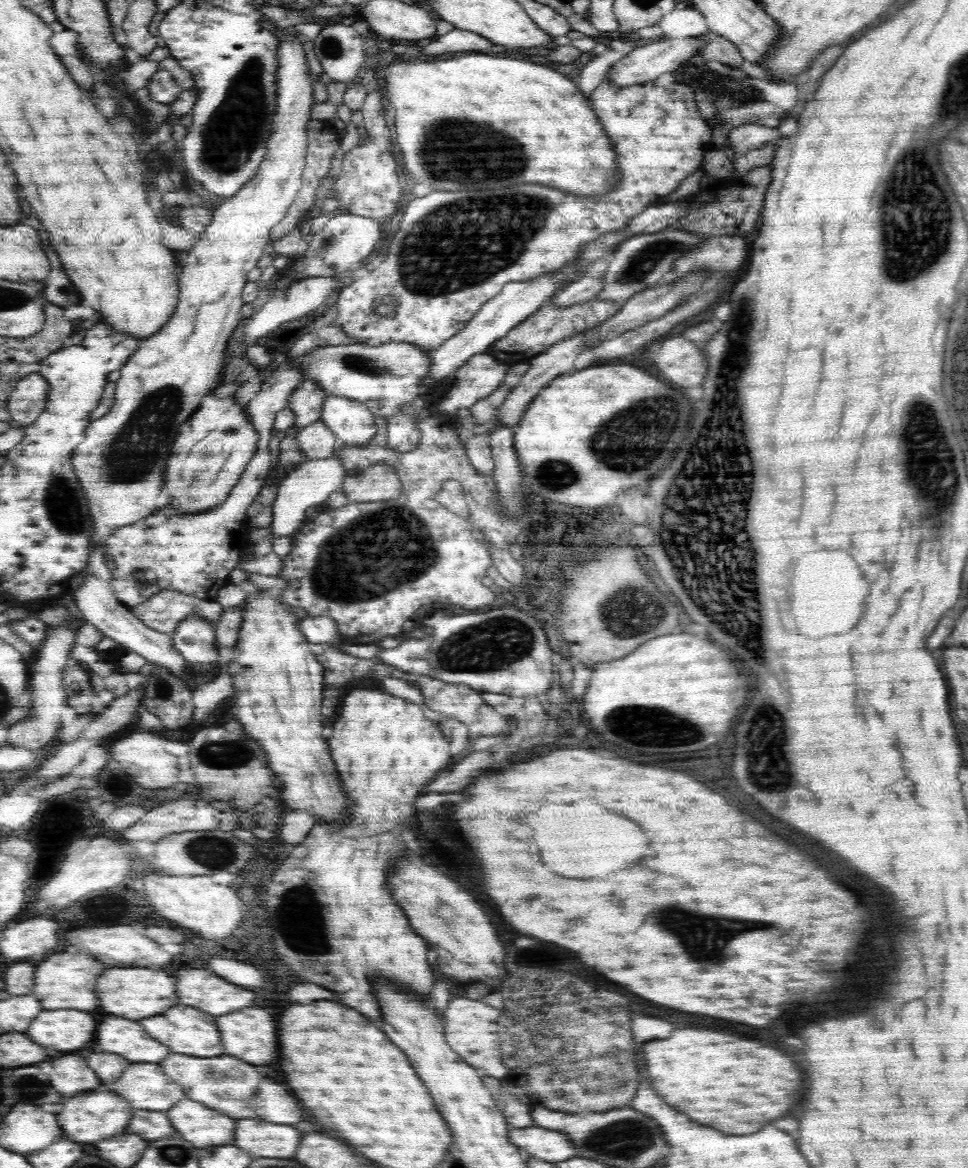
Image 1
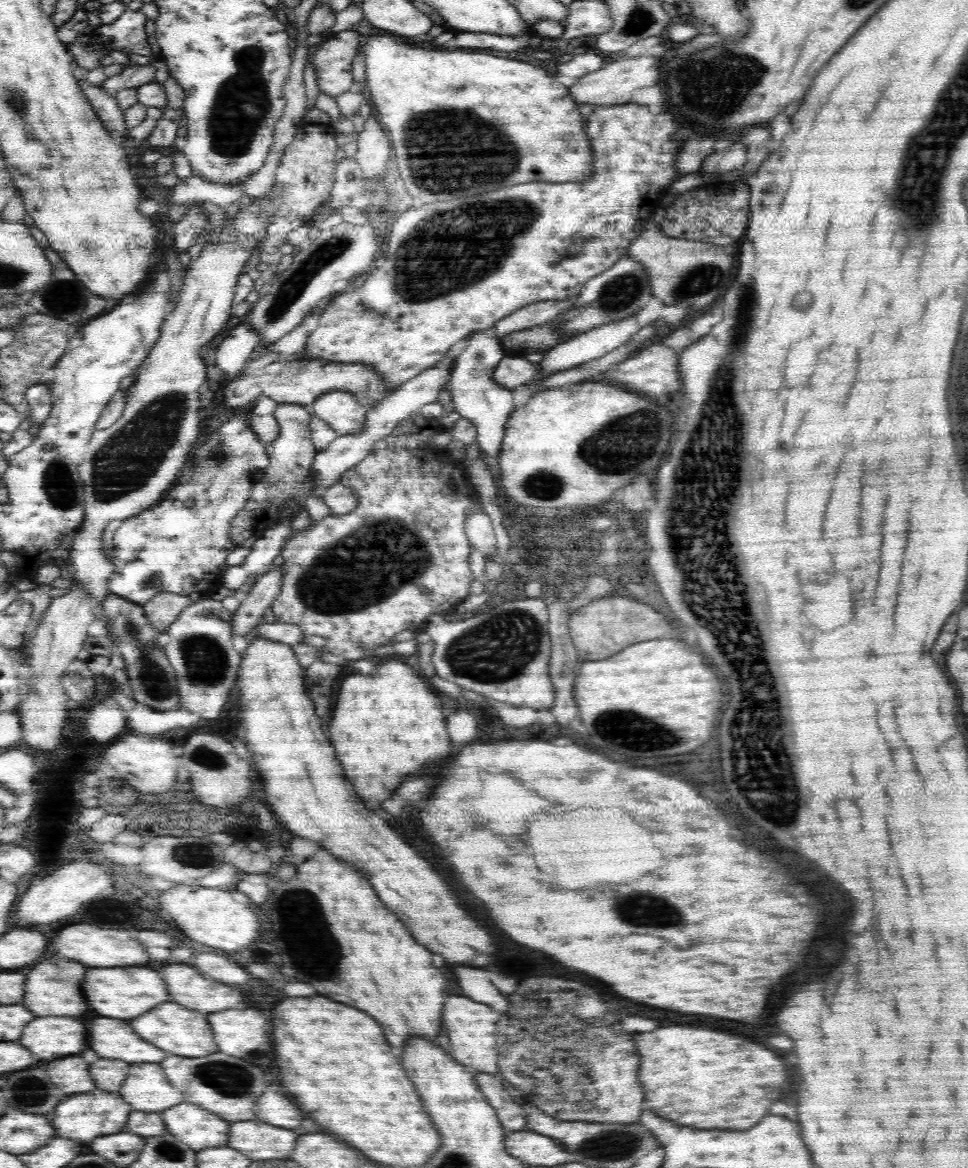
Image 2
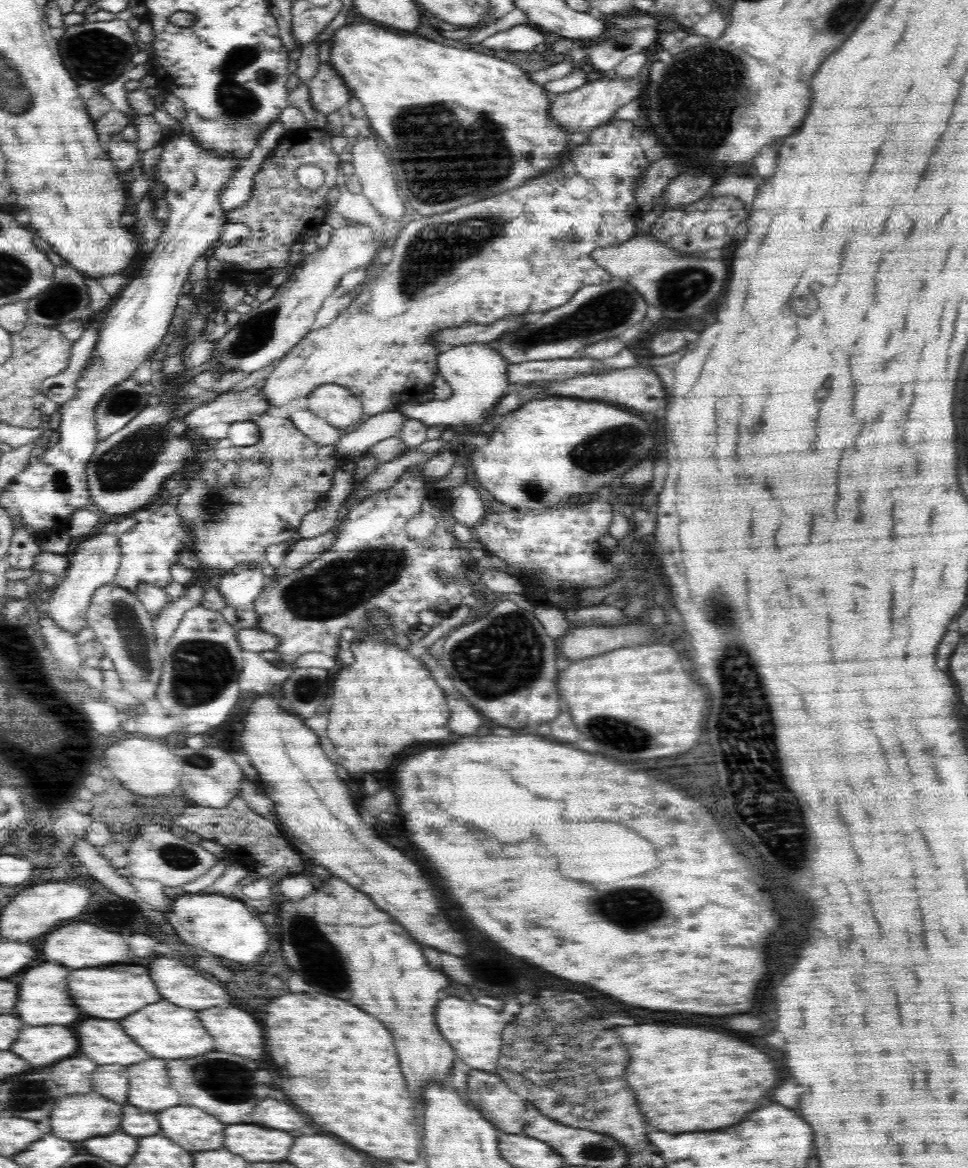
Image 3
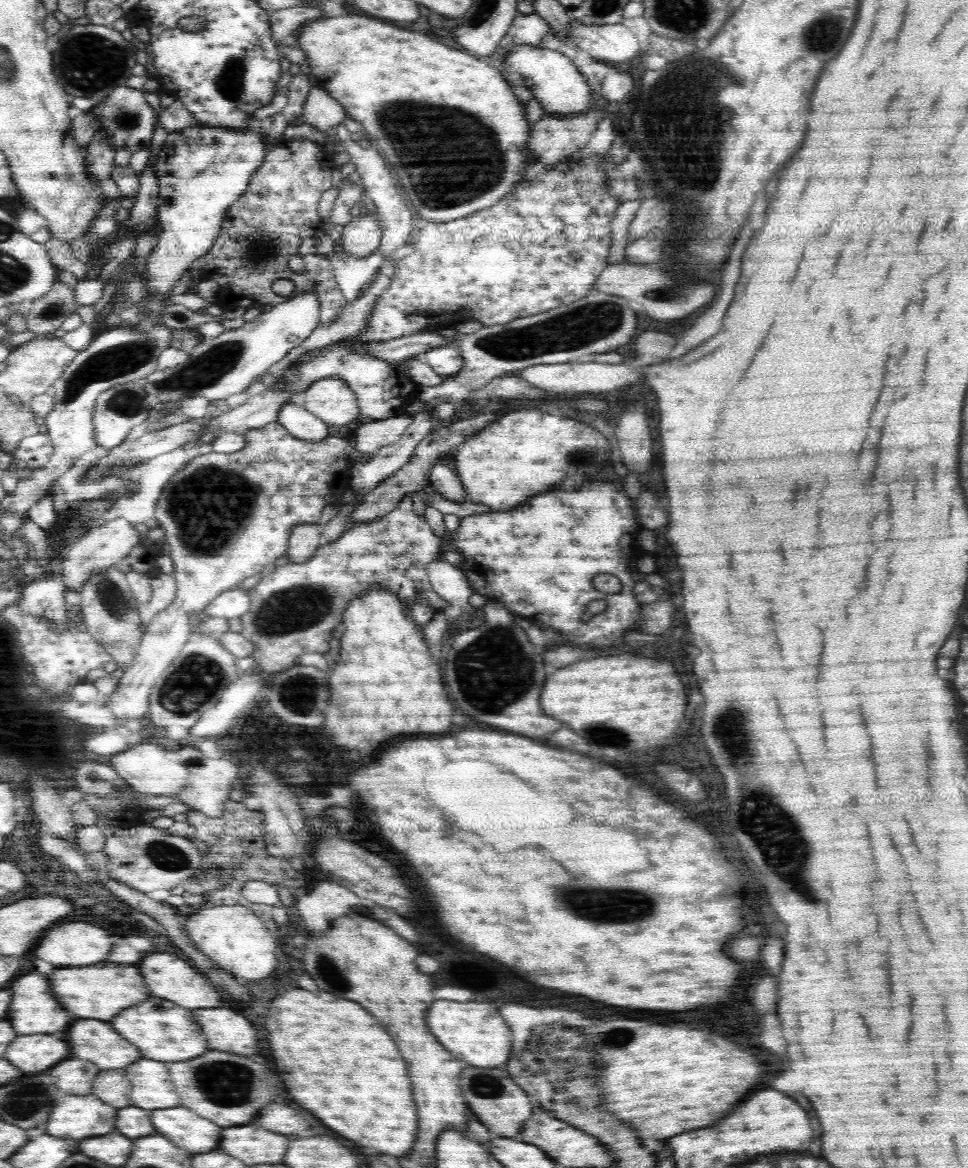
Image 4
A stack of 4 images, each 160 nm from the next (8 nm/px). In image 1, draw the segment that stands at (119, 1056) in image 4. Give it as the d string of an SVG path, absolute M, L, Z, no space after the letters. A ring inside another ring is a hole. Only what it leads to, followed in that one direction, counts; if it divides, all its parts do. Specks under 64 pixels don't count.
M110 1016L96 1030L96 1044L102 1052L114 1052L130 1062L160 1062L160 1058L168 1056L168 1046L160 1046L154 1038L146 1034L146 1030L126 1018Z

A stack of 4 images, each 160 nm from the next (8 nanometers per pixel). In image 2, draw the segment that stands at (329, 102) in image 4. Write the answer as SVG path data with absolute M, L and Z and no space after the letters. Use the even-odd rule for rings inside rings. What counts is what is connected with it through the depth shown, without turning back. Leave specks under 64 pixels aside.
M347 29L336 33L317 50L313 60L319 92L334 96L350 90L352 61L362 35Z

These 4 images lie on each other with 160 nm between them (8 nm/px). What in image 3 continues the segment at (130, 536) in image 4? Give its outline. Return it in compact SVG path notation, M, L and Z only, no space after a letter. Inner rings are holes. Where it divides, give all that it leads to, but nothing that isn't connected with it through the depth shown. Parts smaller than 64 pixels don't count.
M106 527L96 534L94 533L93 536L86 536L78 540L69 556L68 572L45 602L45 614L52 617L60 627L74 634L81 629L86 629L85 616L92 595L98 587L113 582L117 570L120 568L120 560L122 560L122 551L120 551L118 533L106 533Z

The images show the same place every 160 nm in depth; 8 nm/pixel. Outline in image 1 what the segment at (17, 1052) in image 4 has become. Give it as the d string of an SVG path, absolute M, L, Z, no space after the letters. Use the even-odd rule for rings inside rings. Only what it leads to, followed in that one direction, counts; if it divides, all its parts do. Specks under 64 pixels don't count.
M48 1010L48 1012L40 1012L40 1016L28 1028L28 1036L34 1038L36 1044L40 1046L52 1044L58 1050L84 1048L94 1040L94 1032L96 1032L94 1016L90 1016L88 1012L80 1012L80 1010Z

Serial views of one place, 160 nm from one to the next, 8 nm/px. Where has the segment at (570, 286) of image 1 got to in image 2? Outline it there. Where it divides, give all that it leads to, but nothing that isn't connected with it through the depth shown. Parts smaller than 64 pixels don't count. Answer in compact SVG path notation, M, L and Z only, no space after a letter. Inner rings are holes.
M575 297L566 300L544 300L515 310L512 314L500 319L491 334L500 339L512 332L527 330L550 320L557 319L575 303Z

